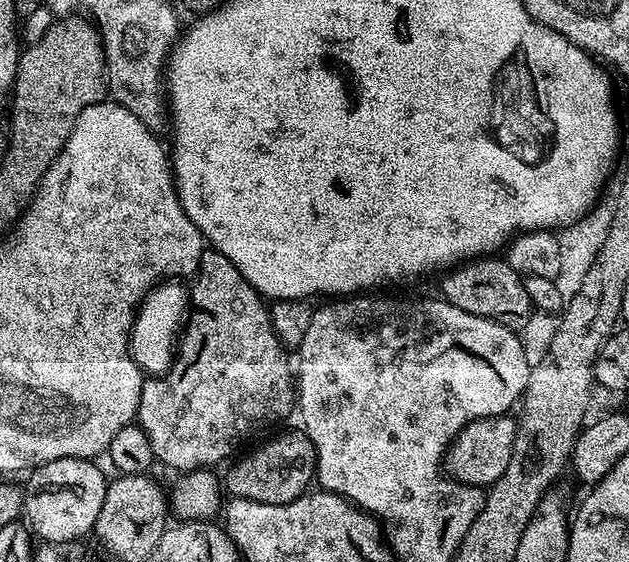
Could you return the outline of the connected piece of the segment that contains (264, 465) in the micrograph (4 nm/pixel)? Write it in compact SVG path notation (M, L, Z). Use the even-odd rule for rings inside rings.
M304 430L281 433L241 458L223 477L226 492L232 496L251 499L257 503L282 506L304 494L315 477L317 456L314 444Z

